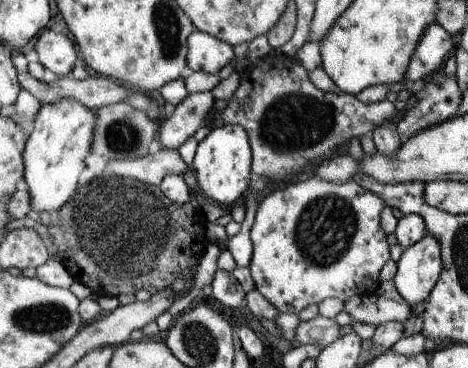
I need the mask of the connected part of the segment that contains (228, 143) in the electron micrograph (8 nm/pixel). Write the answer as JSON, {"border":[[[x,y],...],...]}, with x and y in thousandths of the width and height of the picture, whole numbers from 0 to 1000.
{"border":[[[506,340],[464,342],[419,394],[404,462],[423,500],[423,519],[472,565],[489,568],[515,549],[521,533],[536,484],[534,432],[532,386],[519,348]]]}

